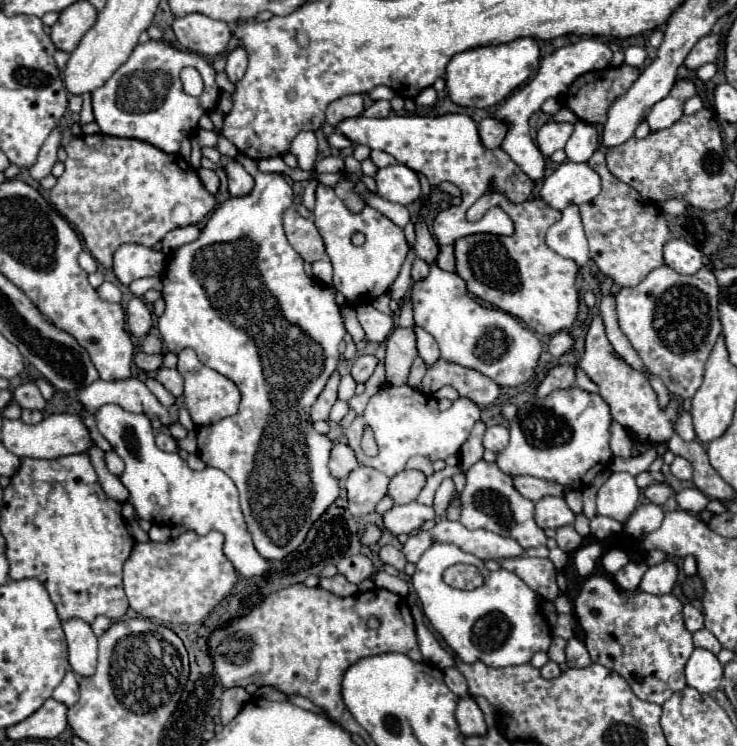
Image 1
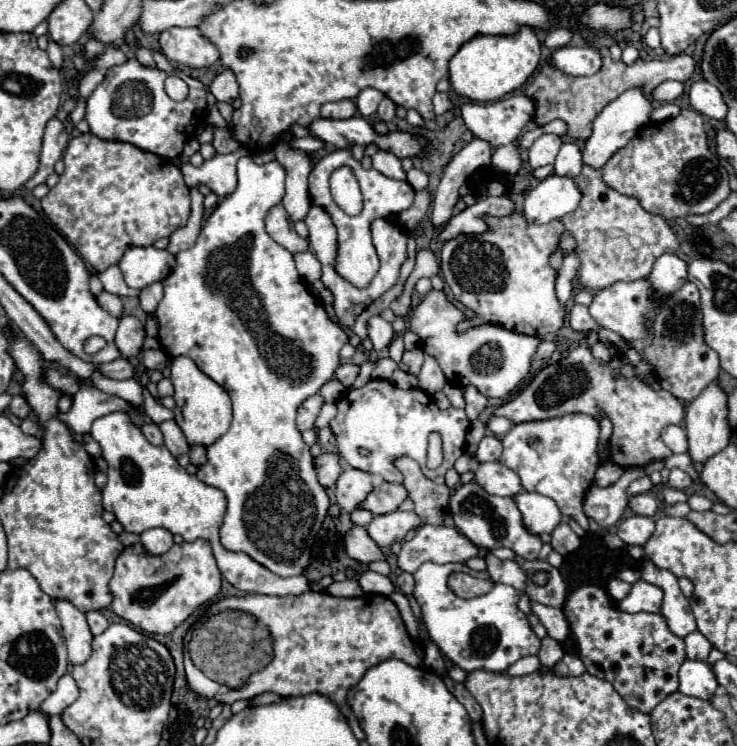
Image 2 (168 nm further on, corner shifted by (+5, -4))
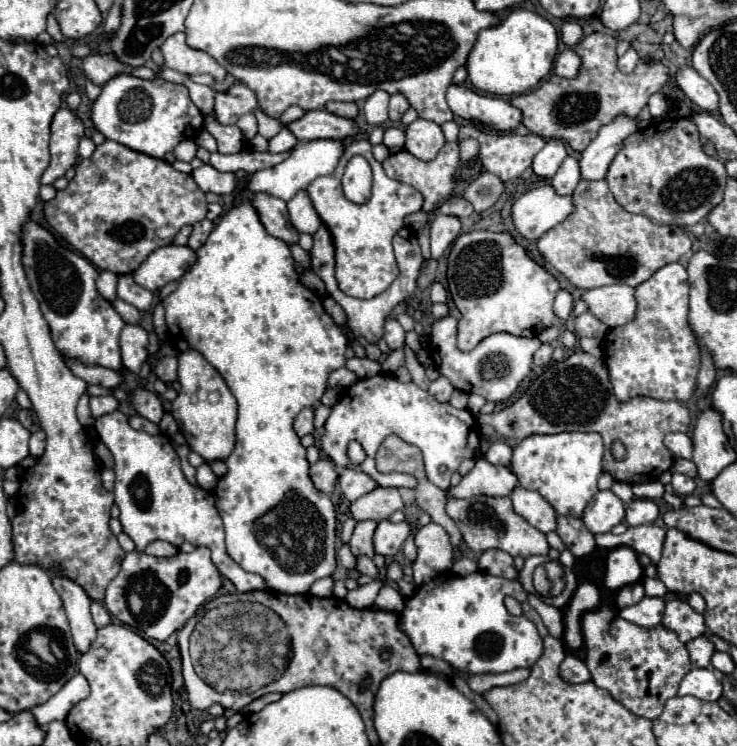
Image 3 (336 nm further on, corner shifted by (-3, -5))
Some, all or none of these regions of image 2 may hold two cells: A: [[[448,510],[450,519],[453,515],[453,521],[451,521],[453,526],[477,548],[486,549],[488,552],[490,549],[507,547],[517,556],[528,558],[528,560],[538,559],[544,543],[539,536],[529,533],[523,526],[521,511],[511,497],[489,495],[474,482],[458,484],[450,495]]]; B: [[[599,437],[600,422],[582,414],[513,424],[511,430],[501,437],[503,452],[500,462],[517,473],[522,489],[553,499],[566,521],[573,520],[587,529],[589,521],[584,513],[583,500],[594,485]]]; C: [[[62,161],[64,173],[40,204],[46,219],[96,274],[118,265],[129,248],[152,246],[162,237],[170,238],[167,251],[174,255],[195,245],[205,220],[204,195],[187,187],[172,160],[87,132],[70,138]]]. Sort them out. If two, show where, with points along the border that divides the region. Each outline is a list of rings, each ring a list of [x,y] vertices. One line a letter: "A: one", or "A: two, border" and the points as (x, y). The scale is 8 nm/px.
A: one
B: one
C: two, border (190, 188), (191, 204), (188, 218), (170, 237)

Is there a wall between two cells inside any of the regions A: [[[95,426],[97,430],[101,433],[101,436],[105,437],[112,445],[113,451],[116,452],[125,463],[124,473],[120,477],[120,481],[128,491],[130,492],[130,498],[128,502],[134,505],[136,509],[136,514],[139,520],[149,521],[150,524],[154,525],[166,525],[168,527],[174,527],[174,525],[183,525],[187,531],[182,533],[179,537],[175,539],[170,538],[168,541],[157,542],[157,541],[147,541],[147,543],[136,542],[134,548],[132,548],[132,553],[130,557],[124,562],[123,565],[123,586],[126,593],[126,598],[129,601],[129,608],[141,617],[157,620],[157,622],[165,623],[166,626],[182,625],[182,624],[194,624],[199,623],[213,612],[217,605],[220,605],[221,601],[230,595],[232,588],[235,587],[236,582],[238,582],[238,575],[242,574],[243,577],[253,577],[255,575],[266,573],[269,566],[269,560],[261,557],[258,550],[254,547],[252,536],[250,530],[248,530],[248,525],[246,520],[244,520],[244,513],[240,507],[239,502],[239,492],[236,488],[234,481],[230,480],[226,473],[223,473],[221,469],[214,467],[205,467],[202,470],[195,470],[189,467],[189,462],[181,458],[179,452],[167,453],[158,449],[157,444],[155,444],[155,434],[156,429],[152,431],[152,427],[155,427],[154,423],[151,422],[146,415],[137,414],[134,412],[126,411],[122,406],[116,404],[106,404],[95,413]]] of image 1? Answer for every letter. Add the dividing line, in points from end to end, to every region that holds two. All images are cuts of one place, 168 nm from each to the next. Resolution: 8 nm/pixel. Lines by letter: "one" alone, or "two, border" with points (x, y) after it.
A: two, border (187, 530), (202, 535), (213, 529), (219, 531), (224, 538), (223, 552), (238, 574)

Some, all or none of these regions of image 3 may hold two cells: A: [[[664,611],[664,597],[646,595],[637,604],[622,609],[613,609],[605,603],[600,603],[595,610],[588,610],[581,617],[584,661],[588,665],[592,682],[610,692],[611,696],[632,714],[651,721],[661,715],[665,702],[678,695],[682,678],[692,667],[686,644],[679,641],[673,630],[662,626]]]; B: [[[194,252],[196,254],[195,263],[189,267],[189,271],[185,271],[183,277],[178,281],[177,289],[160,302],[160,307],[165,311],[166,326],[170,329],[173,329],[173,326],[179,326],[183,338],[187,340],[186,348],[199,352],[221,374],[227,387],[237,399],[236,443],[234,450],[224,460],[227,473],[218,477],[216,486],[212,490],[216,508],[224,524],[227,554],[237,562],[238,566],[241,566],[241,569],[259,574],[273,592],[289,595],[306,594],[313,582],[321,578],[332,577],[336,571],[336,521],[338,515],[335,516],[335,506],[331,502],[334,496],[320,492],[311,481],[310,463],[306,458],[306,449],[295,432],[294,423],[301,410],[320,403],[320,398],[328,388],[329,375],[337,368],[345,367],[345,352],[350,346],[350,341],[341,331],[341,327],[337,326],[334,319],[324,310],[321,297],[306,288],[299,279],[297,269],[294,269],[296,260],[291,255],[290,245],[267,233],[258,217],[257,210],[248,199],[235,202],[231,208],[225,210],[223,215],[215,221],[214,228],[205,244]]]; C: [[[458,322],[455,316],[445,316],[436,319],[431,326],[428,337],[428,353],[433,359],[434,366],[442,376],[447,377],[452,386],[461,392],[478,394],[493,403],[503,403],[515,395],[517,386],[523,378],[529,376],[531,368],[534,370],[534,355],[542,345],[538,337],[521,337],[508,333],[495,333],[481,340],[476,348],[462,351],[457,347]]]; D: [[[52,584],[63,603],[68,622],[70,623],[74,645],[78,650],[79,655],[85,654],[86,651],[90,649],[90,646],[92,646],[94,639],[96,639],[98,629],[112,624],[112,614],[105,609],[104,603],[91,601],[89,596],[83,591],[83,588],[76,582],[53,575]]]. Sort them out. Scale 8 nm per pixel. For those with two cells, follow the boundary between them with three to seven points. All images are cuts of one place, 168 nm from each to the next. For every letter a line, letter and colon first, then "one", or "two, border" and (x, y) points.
A: two, border (618, 609), (617, 611), (622, 617), (645, 628), (661, 624)
B: one
C: one
D: two, border (92, 601), (89, 611), (93, 623), (98, 628)

